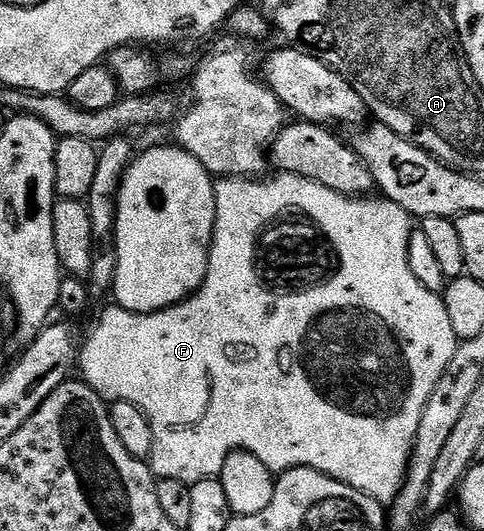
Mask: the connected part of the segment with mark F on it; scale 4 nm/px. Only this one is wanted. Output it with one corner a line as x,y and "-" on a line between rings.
276,172
276,173
275,173
275,174
274,174
274,176
275,176
275,177
271,177
271,176
268,176
268,177
267,177
267,178
266,178
266,179
252,179
252,178
249,178
249,177
225,177
225,178
222,178
222,179
219,179
219,180
216,180
216,181
215,181
215,230
214,230
214,231
213,231
213,235
212,235
212,236
211,236
211,250
210,250
210,251
209,251
209,267
208,267
208,268
207,268
207,274
206,274
206,275
205,275
205,279
204,279
204,280
203,280
203,282
202,282
202,283
201,283
201,287
200,287
200,288
199,288
199,291
198,291
198,293
194,293
194,295
193,295
193,296
192,296
192,297
186,297
186,299
185,299
185,300
183,300
183,301
182,301
182,302
181,302
181,303
177,303
177,304
176,304
176,305
174,305
174,306
173,306
173,307
169,307
169,308
168,308
168,309
162,309
162,310
161,310
161,311
157,311
157,312
156,312
156,313
134,313
134,312
133,312
133,311
125,311
125,310
124,310
124,309
123,309
123,308
121,308
121,306
120,306
120,305
116,305
116,304
114,304
114,303
111,303
111,304
108,304
108,305
109,305
109,307
108,307
108,309
107,309
107,310
105,310
105,311
104,311
104,313
103,313
103,314
101,314
101,315
100,315
100,317
99,317
99,326
97,326
97,327
96,327
96,329
95,329
95,330
93,330
93,331
92,331
92,333
91,333
91,334
89,334
89,335
88,335
88,337
87,337
87,342
85,342
85,343
84,343
84,345
83,345
83,342
82,342
82,345
81,345
81,377
82,377
82,380
84,380
84,381
86,381
86,382
87,382
87,386
89,386
89,387
90,387
90,388
91,388
91,389
92,389
92,390
93,390
93,391
97,391
97,395
98,395
98,396
99,396
99,397
102,397
102,398
103,398
103,400
104,400
104,401
106,401
106,402
108,402
108,403
114,403
114,402
116,402
116,401
124,401
124,402
125,402
125,403
133,403
133,407
137,407
137,408
138,408
138,409
139,409
139,410
140,410
140,411
141,411
141,412
143,412
143,414
144,414
144,415
145,415
145,416
147,416
147,418
148,418
148,419
149,419
149,423
150,423
150,424
151,424
151,426
152,426
152,427
153,427
153,451
152,451
152,452
151,452
151,456
150,456
150,458
149,458
149,464
150,464
150,467
151,467
151,472
152,472
152,473
154,473
154,474
155,474
155,476
156,476
156,478
159,478
159,479
177,479
177,480
178,480
178,481
180,481
180,482
181,482
181,483
185,483
185,484
186,484
186,485
190,485
190,486
193,486
193,485
195,485
195,484
196,484
196,483
198,483
198,481
204,481
204,479
205,479
205,478
207,478
207,477
214,477
214,478
218,478
218,476
219,476
219,472
220,472
220,471
221,471
221,467
225,467
225,459
226,459
226,458
227,458
227,456
228,456
228,455
230,455
230,453
233,453
233,452
236,452
236,451
242,451
242,452
244,452
244,453
252,453
252,454
253,454
253,455
257,455
257,459
261,459
261,463
265,463
265,467
269,467
269,468
270,468
270,469
271,469
271,472
272,472
272,473
274,473
274,474
276,474
276,475
278,475
278,474
280,474
280,473
284,473
284,472
285,472
285,471
289,471
289,470
290,470
290,469
296,469
296,468
297,468
297,467
309,467
309,468
310,468
310,469
312,469
312,470
313,470
313,471
321,471
321,472
322,472
322,473
324,473
324,474
325,474
325,475
329,475
329,476
330,476
330,477
332,477
332,478
333,478
333,479
337,479
337,480
338,480
338,481
340,481
340,482
341,482
341,483
345,483
345,484
346,484
346,485
348,485
348,486
349,486
349,487
353,487
353,488
354,488
354,489
356,489
356,490
357,490
357,491
361,491
361,492
362,492
362,493
364,493
364,494
365,494
365,495
369,495
369,496
370,496
370,497
372,497
372,499
374,499
374,500
375,500
375,501
377,501
377,502
379,502
379,504
380,504
380,505
382,505
382,506
384,506
384,507
390,507
390,506
391,506
391,504
392,504
392,503
394,503
394,502
395,502
395,500
396,500
396,499
397,499
397,495
398,495
398,494
399,494
399,492
400,492
400,491
401,491
401,487
402,487
402,486
403,486
403,476
404,476
404,475
405,475
405,474
407,474
407,464
408,464
408,463
409,463
409,459
410,459
410,458
411,458
411,448
412,448
412,447
413,447
413,443
414,443
414,442
415,442
415,436
416,436
416,435
417,435
417,427
421,427
421,415
422,415
422,414
423,414
423,412
424,412
424,411
425,411
425,403
429,403
429,395
433,395
433,387
437,387
437,383
438,383
438,382
439,382
439,380
440,380
440,379
441,379
441,375
442,375
442,374
443,374
443,372
444,372
444,371
445,371
445,367
449,367
449,359
453,359
453,351
454,351
454,350
455,350
455,349
456,349
456,347
458,347
458,345
459,345
459,342
460,342
460,340
459,340
459,338
458,338
458,337
456,337
456,336
455,336
455,332
454,332
454,331
453,331
453,323
449,323
449,311
448,311
448,310
447,310
447,308
446,308
446,307
445,307
445,303
444,303
444,302
443,302
443,299
442,299
442,296
440,296
440,294
437,294
437,293
434,293
434,292
433,292
433,291
425,291
425,287
421,287
421,283
420,283
420,282
419,282
419,281
418,281
418,280
417,280
417,279
416,279
416,277
415,277
415,276
413,276
413,270
412,270
412,269
411,269
411,268
409,268
409,239
410,239
410,238
411,238
411,230
412,230
412,228
413,228
413,218
412,218
412,216
411,216
411,214
410,214
410,213
406,213
406,211
404,211
404,209
402,209
402,208
401,208
401,207
397,207
397,203
393,203
393,202
392,202
392,201
388,201
388,200
386,200
386,199
378,199
378,200
379,200
379,201
371,201
371,200
375,200
375,199
368,199
368,198
367,198
367,197
346,197
346,196
345,196
345,195
341,195
341,194
340,194
340,193
338,193
338,192
337,192
337,191
329,191
329,187
321,187
321,183
313,183
313,182
312,182
312,181
310,181
310,180
309,180
309,179
305,179
305,178
304,178
304,177
302,177
302,176
301,176
301,175
293,175
293,174
292,174
292,173
281,173
281,172

